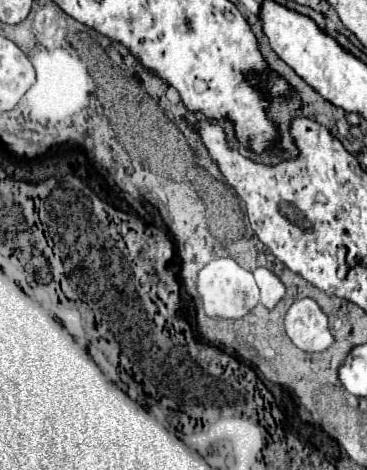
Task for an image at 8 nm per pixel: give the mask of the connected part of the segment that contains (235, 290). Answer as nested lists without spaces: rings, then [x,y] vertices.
[[[233,258],[211,260],[197,272],[197,292],[203,300],[203,310],[209,318],[235,320],[249,314],[259,304],[259,288],[249,270],[241,268]]]

